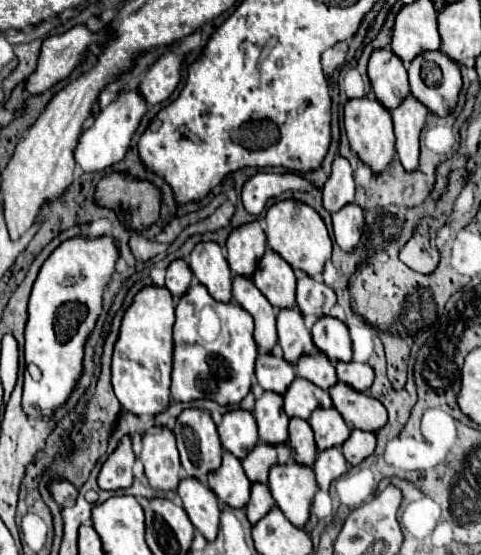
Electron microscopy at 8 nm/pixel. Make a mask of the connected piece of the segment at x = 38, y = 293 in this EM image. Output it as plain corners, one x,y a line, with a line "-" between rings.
76,236
64,244
60,244
50,258
42,264
38,278
32,286
30,302
28,302
28,320
24,330
24,360
26,364
36,364
42,372
40,380
32,380
32,376
24,374
24,394
22,394
22,410
32,420
46,420
42,414
44,410
58,410
62,408
70,394
76,390
82,370
84,370
84,346
88,336
94,332
96,320
102,312
102,294
106,284
110,282
110,276
114,274
114,264
118,260
118,250
114,246
112,238
84,238

